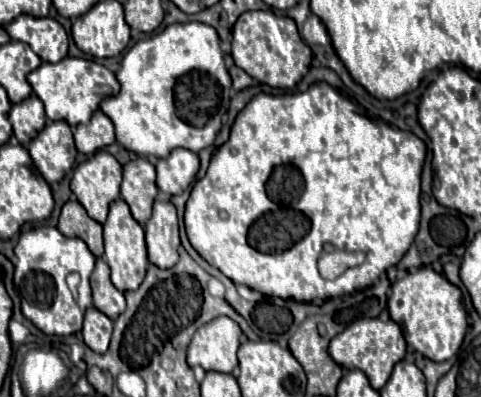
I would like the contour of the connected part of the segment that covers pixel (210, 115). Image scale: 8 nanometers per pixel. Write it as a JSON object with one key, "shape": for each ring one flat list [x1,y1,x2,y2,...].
{"shape":[[202,22,170,24,162,32,140,40,124,54,116,80,120,82,120,94,102,100,100,110,112,120,116,128,116,142,128,152,146,158,168,158,174,148,200,152,202,148,212,146,216,134,220,132,222,116,228,110,232,86,220,50,220,38,212,26]]}

